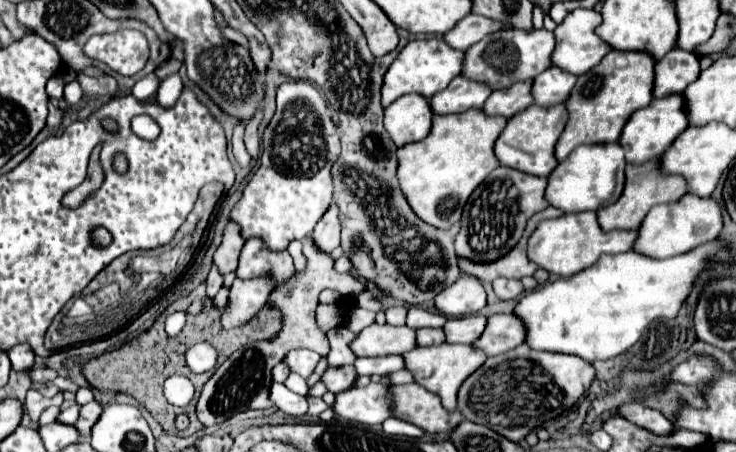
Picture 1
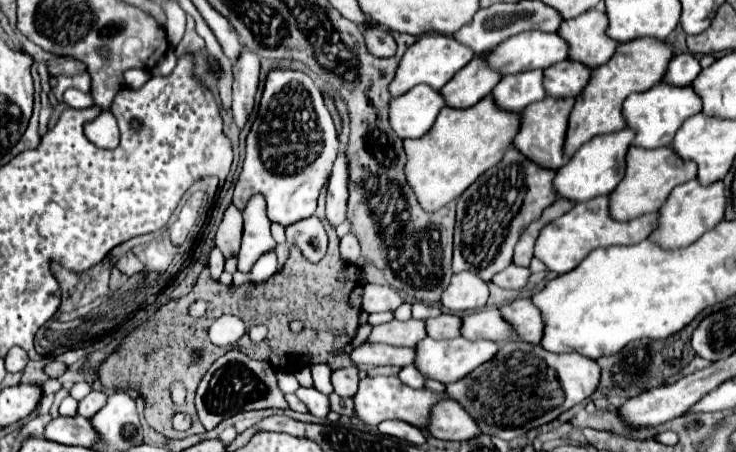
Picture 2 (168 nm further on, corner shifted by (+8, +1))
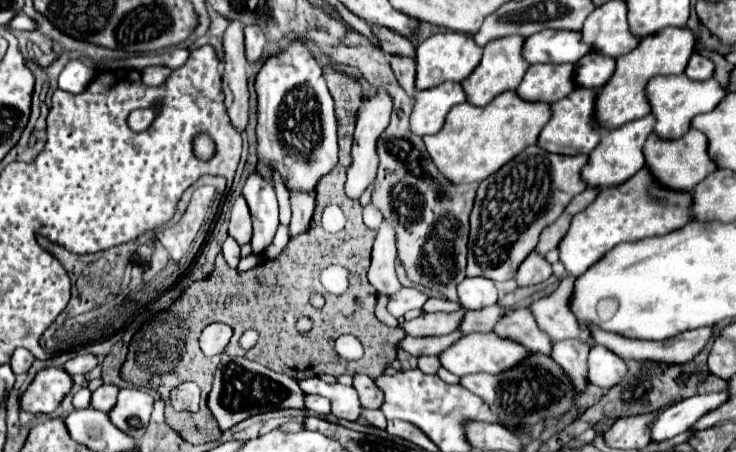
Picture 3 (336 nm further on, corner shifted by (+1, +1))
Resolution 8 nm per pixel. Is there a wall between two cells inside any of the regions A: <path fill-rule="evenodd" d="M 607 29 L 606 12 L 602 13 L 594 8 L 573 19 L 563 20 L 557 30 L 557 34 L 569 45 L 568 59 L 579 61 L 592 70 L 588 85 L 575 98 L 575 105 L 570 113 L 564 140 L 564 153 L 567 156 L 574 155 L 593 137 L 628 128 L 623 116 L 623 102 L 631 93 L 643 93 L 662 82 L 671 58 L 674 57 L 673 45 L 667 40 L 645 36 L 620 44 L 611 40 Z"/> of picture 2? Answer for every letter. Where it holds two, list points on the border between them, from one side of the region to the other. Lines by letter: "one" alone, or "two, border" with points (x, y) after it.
A: two, border (619, 43), (611, 56), (592, 70)

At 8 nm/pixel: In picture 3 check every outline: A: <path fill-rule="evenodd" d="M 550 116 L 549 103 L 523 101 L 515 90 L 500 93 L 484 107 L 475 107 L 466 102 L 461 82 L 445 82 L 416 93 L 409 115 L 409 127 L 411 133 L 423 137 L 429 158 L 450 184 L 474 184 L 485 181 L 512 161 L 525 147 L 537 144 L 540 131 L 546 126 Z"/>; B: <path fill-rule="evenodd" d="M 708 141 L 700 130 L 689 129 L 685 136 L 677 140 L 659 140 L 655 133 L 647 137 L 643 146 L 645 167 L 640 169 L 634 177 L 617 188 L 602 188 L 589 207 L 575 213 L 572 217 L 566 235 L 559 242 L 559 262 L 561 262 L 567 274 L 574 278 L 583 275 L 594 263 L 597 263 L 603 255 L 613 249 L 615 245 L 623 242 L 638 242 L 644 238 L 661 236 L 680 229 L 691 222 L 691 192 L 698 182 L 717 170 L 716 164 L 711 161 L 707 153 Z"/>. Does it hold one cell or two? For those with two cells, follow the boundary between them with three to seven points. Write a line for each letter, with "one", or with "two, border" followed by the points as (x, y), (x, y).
A: two, border (465, 102), (459, 102), (445, 115), (441, 127), (436, 132), (422, 136)
B: two, border (645, 167), (651, 176), (663, 187), (690, 192)

